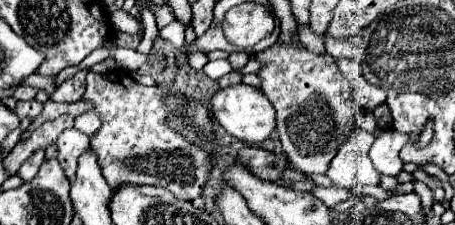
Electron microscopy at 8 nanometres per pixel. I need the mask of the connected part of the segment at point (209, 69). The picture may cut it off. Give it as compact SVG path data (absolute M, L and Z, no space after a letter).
M215 60L215 62L207 62L205 64L205 68L203 68L203 72L209 76L209 78L213 78L213 80L217 80L217 78L223 78L225 74L229 74L233 68L231 68L231 64L227 62L227 60Z

